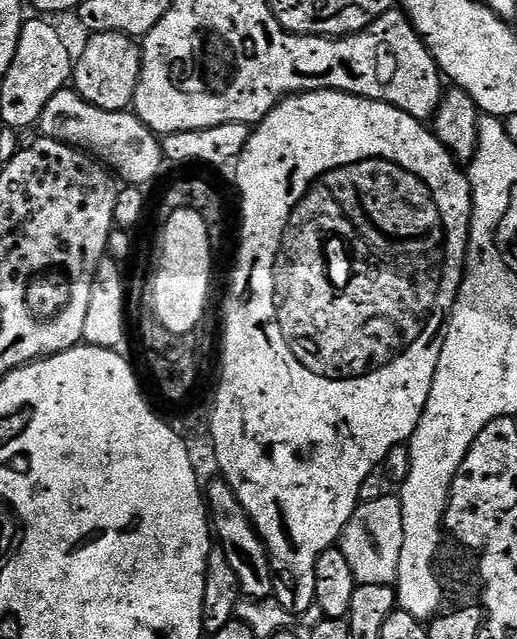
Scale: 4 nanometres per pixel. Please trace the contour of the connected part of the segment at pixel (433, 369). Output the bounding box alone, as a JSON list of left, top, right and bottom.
[209,90,473,616]

